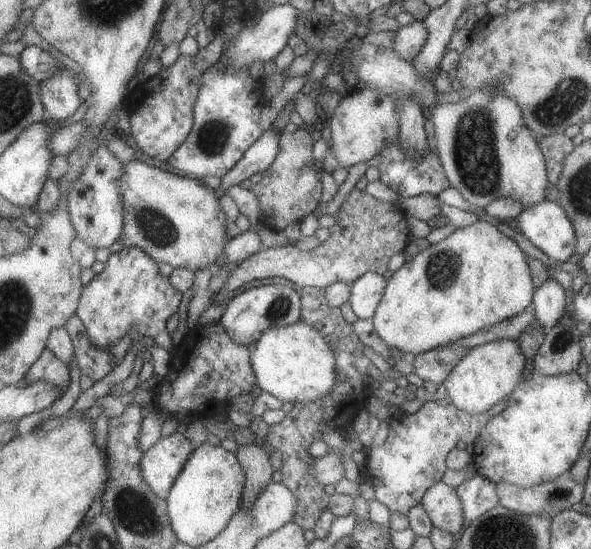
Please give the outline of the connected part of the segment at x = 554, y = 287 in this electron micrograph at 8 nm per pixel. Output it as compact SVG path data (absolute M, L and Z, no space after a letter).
M550 277L533 295L533 307L539 325L550 330L565 315L567 293L561 283Z

